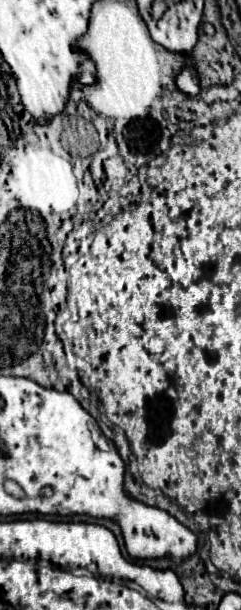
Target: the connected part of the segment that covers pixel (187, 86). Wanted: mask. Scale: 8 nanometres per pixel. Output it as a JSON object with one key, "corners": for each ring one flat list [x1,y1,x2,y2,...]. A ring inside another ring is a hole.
{"corners":[[189,68,189,70,183,70,181,76,177,76,177,86,185,92,185,94,199,94,199,82,197,82,197,76,195,76,195,70]]}

